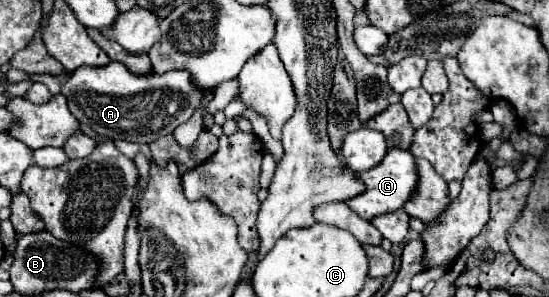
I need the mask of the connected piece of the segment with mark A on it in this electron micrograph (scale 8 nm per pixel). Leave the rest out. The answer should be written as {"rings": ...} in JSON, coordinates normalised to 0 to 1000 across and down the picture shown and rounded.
{"rings":[[[199,209],[195,222],[144,222],[115,276],[111,316],[122,330],[129,384],[140,397],[144,431],[158,458],[177,478],[224,465],[253,485],[271,485],[311,451],[326,418],[352,391],[370,323],[370,310],[348,290],[348,269],[333,236],[253,263],[220,209]]]}

